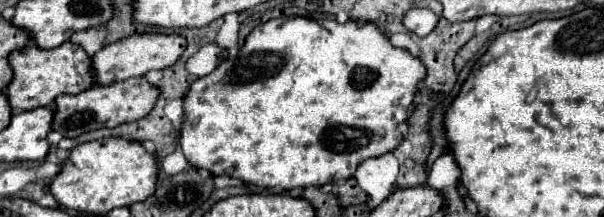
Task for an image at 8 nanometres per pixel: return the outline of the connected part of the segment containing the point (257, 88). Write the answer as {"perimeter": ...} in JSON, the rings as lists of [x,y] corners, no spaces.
{"perimeter":[[[301,16],[285,18],[285,20],[275,18],[261,26],[255,26],[235,58],[223,60],[213,70],[213,74],[209,74],[207,78],[199,78],[197,82],[191,84],[189,92],[185,94],[185,116],[187,118],[185,118],[185,124],[179,134],[179,146],[185,154],[185,158],[193,166],[205,168],[215,176],[227,174],[227,176],[239,178],[247,184],[255,184],[259,188],[279,186],[283,190],[291,190],[291,188],[323,186],[327,182],[349,180],[355,174],[355,168],[363,160],[389,154],[401,144],[403,134],[399,132],[399,124],[409,120],[411,106],[419,92],[417,86],[419,86],[419,82],[423,82],[425,76],[427,76],[427,70],[423,68],[423,62],[419,58],[415,58],[409,50],[393,46],[389,36],[385,34],[385,30],[381,30],[373,22],[365,22],[363,26],[359,26],[359,20],[347,20],[345,24],[339,24],[335,20],[313,20],[313,18],[301,18]]]}

